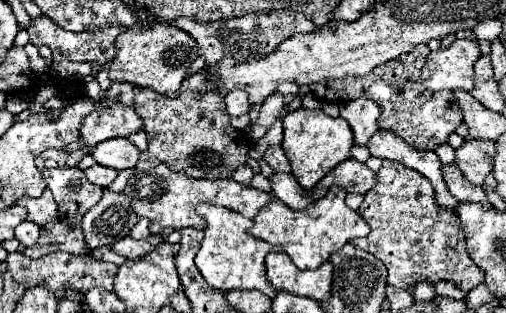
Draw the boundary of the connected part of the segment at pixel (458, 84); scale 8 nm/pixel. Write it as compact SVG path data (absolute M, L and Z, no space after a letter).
M455 40L449 48L429 52L421 70L421 82L427 90L473 90L473 64L481 56L475 40Z

